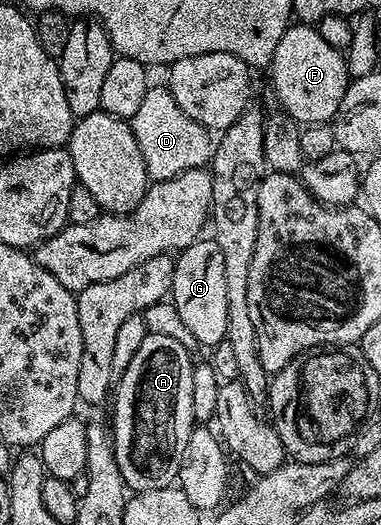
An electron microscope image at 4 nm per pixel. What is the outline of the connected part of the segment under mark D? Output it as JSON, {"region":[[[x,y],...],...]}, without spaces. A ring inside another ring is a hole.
{"region":[[[150,86],[147,94],[143,94],[143,103],[140,104],[139,110],[135,110],[131,127],[135,134],[135,142],[139,142],[139,150],[143,154],[143,162],[145,163],[145,169],[149,171],[150,181],[170,180],[187,170],[204,168],[210,163],[210,129],[204,128],[199,122],[195,122],[187,114],[183,114],[183,110],[179,110],[179,102],[175,102],[175,98],[169,93],[168,87]]]}

